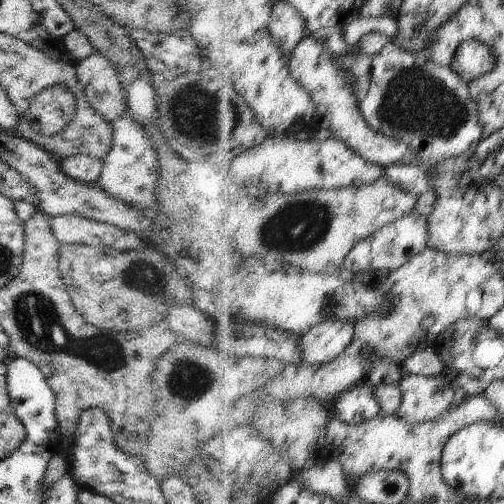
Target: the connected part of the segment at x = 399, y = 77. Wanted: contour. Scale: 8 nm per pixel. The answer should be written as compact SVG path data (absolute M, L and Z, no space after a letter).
M393 40L379 54L370 55L354 51L336 60L352 72L356 94L360 98L360 109L370 127L384 136L404 140L418 151L418 164L429 168L440 168L448 159L473 154L484 138L485 129L480 121L479 105L471 97L470 85L452 67L435 62L428 52L412 52L398 48Z

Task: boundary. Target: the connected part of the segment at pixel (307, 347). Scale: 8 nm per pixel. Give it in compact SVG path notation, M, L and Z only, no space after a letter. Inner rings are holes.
M330 320L312 328L301 338L304 362L317 367L334 362L351 346L356 337L356 326L354 320Z

